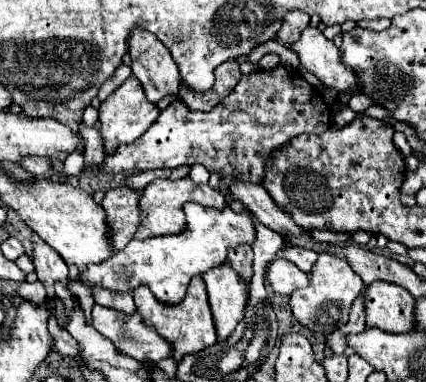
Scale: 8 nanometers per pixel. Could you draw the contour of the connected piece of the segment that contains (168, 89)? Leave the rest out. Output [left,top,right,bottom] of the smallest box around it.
[128,29,180,103]

